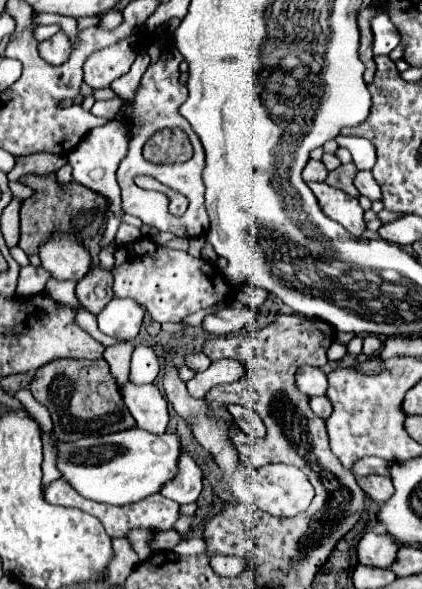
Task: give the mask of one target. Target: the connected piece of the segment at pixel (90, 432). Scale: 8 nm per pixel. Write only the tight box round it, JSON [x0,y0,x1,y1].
[29,360,135,442]

